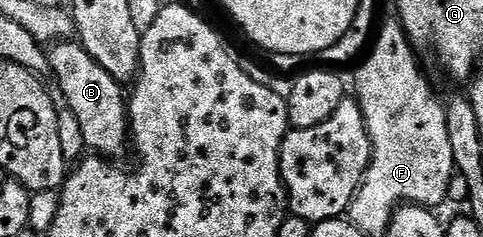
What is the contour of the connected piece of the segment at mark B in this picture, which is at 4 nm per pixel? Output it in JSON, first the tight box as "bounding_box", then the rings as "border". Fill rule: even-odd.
{"bounding_box":[47,41,130,161],"border":[[[61,41],[47,48],[48,70],[64,94],[63,106],[74,113],[76,127],[82,129],[84,146],[89,152],[109,161],[120,161],[130,151],[130,124],[125,88],[78,41]]]}

